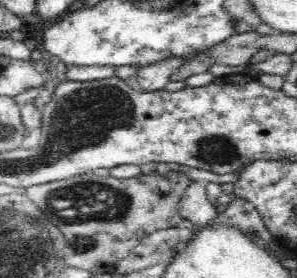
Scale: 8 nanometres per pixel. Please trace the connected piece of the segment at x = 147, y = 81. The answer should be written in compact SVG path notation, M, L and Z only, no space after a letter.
M207 48L207 50L201 50L201 52L195 52L195 54L186 56L173 56L173 58L167 58L155 64L141 67L133 76L127 78L125 82L135 90L147 92L163 90L165 84L169 81L170 74L173 74L173 71L177 70L181 63L201 53L206 53L209 49Z

